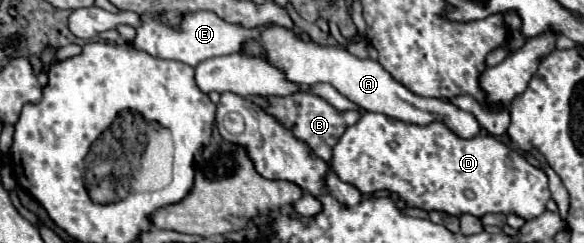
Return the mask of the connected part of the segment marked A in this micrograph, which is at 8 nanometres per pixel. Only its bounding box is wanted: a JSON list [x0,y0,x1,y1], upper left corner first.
[241,27,481,139]

